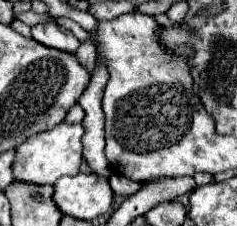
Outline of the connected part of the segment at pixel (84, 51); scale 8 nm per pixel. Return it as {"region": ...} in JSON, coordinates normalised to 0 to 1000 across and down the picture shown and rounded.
{"region":[[[384,177],[338,181],[321,243],[329,252],[329,270],[371,305],[371,323],[380,323],[384,336],[409,261],[409,226],[397,190],[388,190]]]}

